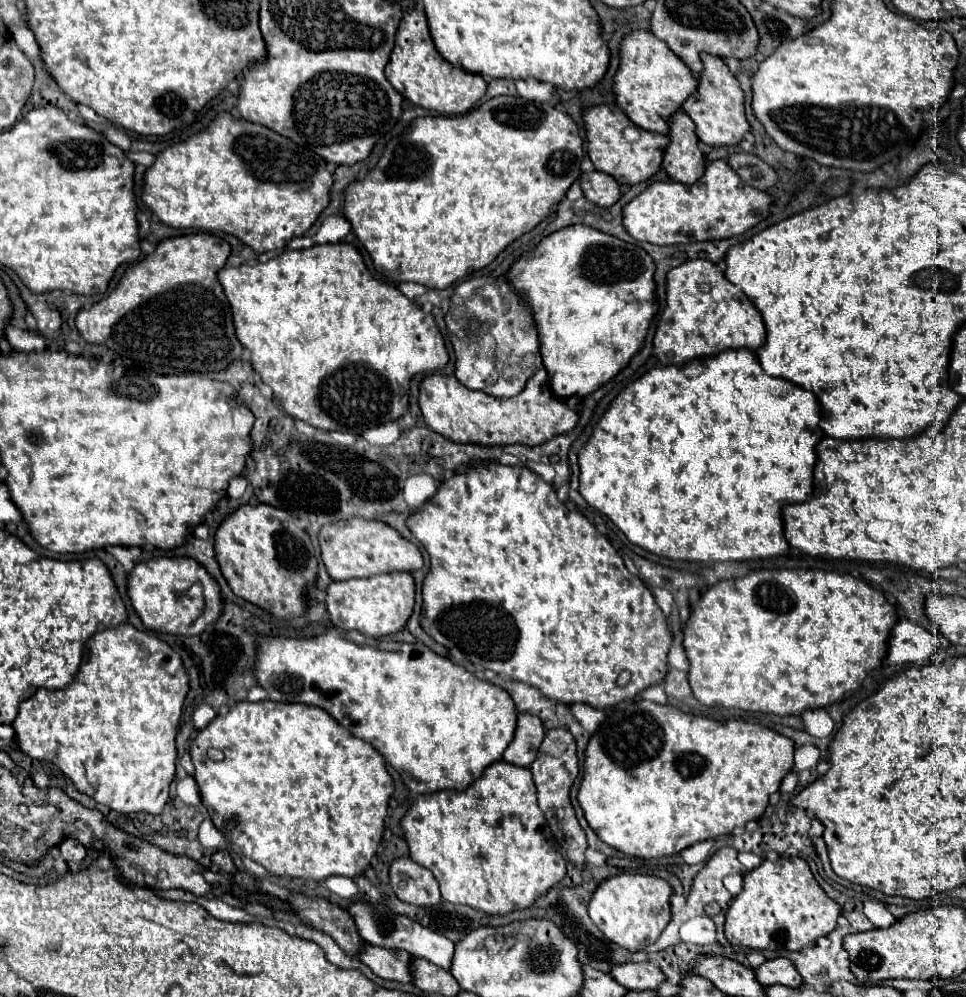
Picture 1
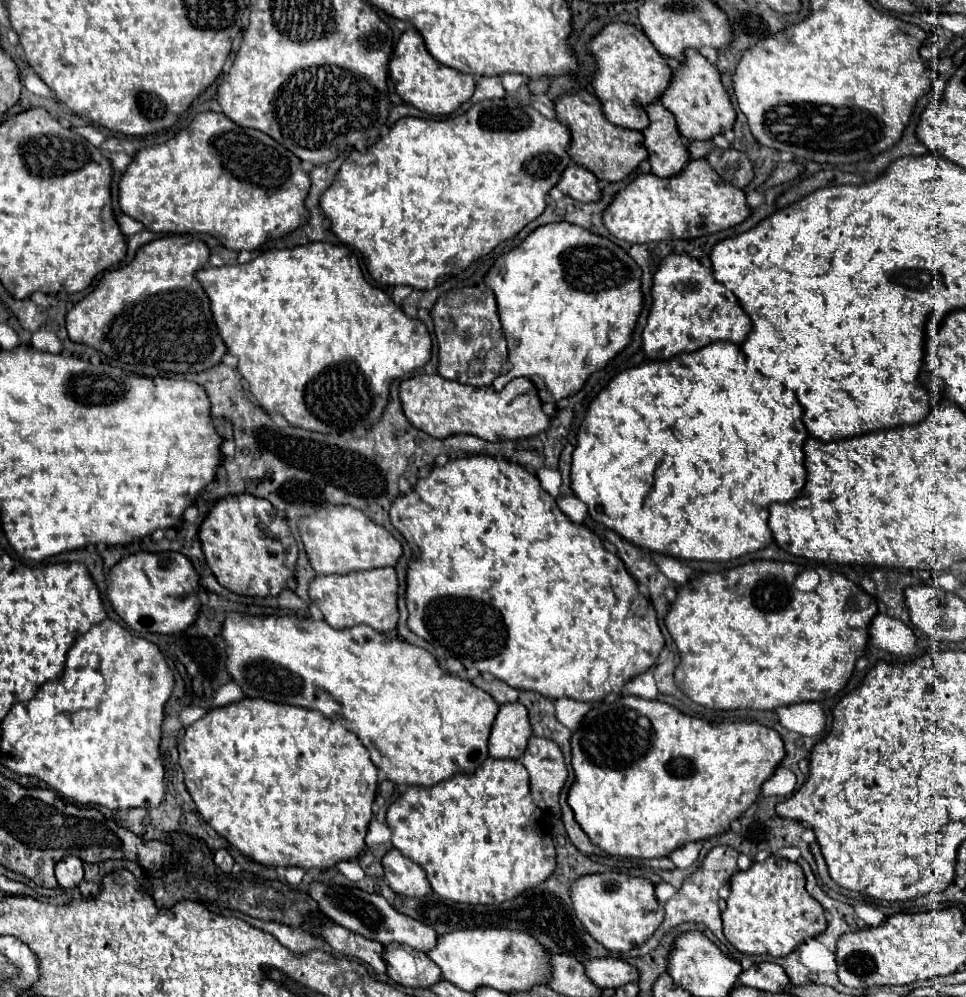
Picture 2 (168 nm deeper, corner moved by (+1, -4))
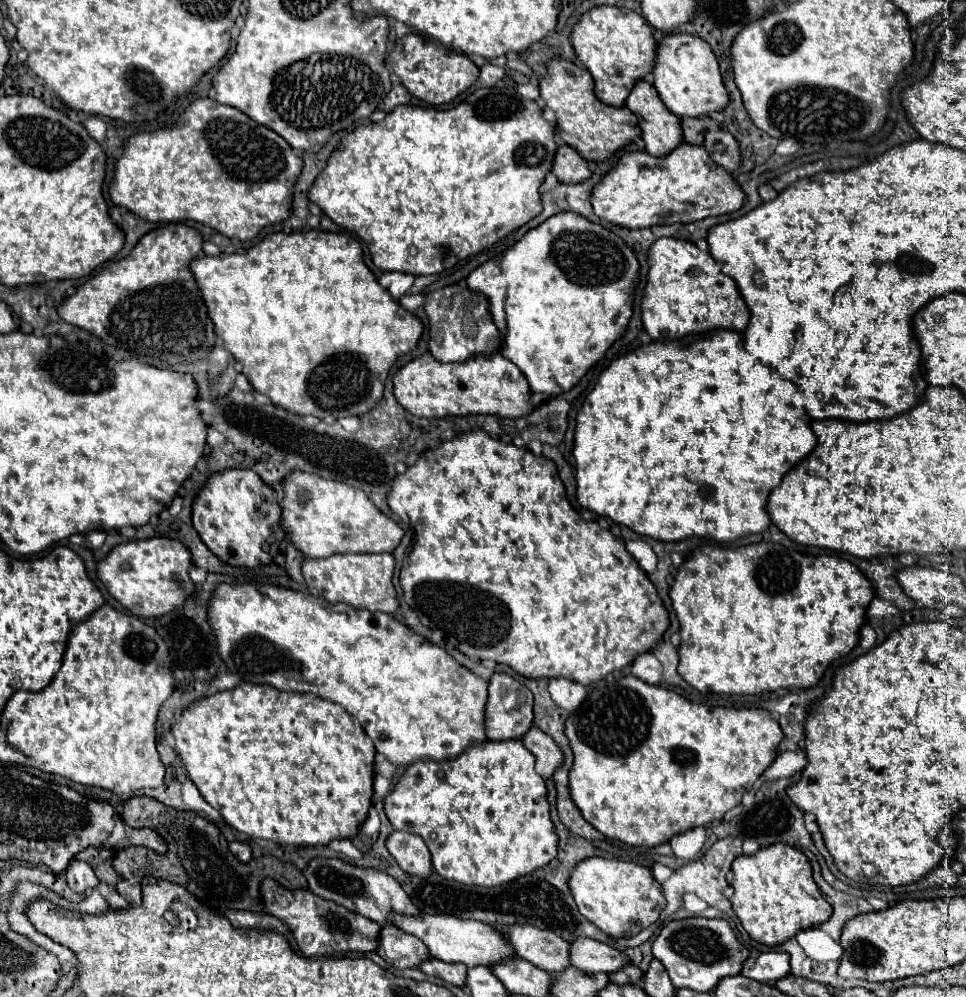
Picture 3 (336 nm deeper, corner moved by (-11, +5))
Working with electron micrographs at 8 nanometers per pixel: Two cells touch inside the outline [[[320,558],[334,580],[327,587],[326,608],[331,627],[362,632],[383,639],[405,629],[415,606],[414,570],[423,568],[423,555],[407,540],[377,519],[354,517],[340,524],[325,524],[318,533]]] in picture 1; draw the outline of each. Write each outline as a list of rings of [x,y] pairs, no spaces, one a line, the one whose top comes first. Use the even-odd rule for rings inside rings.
[[[354,517],[340,524],[325,524],[318,533],[320,558],[334,581],[370,578],[388,572],[409,572],[423,568],[423,555],[413,540],[407,540],[377,519]]]
[[[388,572],[370,578],[333,581],[327,587],[326,608],[331,627],[339,631],[362,632],[383,639],[405,629],[415,606],[415,582],[409,572]]]

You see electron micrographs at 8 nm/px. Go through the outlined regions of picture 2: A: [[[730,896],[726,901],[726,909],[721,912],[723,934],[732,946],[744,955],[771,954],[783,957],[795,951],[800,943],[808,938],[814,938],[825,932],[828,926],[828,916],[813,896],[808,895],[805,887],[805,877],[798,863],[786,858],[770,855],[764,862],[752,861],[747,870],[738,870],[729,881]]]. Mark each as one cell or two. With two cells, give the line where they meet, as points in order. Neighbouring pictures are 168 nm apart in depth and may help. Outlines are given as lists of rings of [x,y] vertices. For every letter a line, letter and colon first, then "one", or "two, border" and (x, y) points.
A: one

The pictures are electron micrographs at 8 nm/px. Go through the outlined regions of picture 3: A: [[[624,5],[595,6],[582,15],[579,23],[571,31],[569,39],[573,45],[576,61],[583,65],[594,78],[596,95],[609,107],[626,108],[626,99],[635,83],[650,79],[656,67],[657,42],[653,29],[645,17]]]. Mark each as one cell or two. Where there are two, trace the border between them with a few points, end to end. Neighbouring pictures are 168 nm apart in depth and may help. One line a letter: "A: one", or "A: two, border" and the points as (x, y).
A: one

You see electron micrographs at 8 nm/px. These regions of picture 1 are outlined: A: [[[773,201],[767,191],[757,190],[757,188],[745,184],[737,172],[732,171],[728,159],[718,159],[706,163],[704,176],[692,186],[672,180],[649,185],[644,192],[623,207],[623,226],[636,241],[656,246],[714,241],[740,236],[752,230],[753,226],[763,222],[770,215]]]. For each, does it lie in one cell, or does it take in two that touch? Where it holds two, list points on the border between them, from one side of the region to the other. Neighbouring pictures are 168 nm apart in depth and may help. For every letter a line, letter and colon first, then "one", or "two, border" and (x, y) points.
A: one

